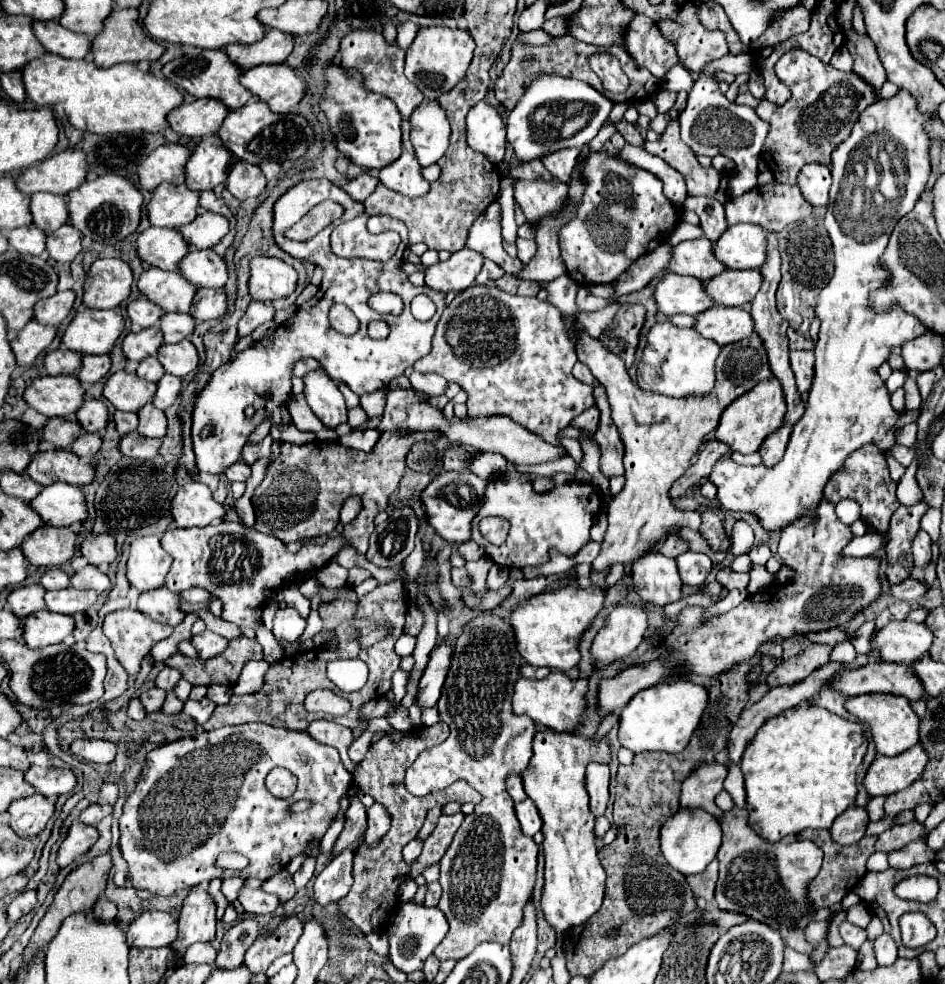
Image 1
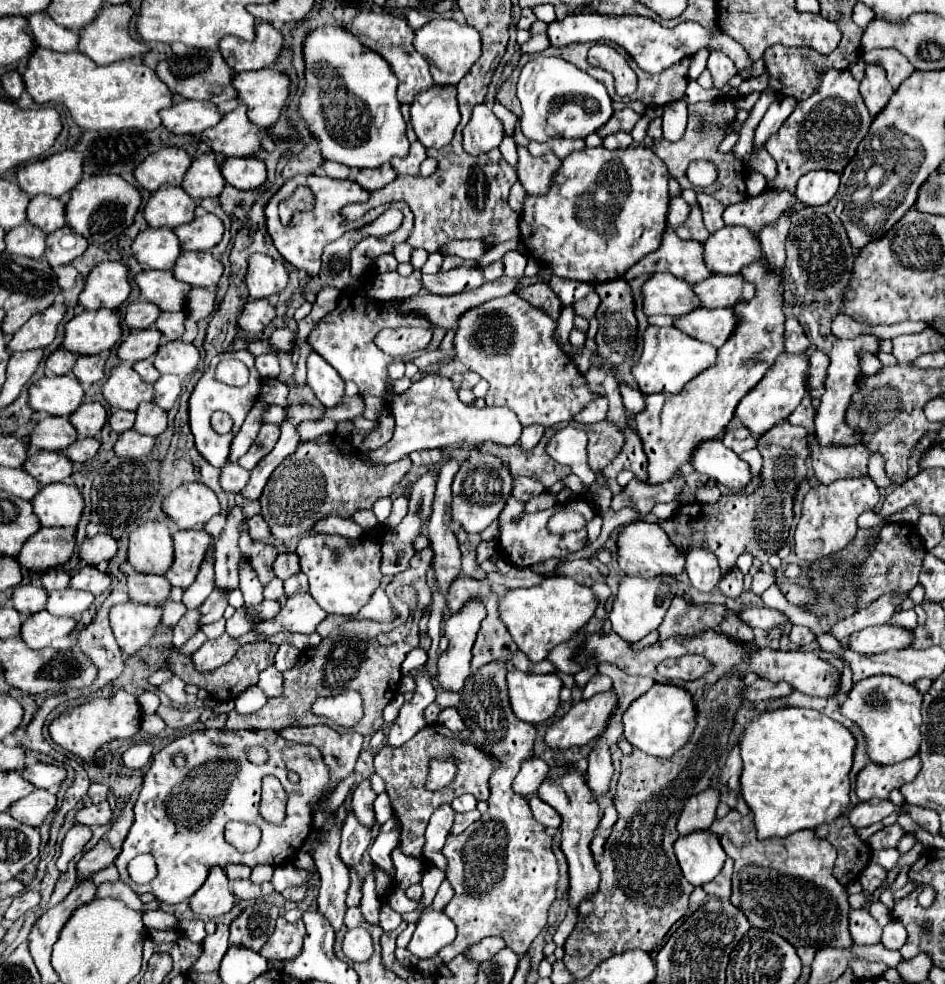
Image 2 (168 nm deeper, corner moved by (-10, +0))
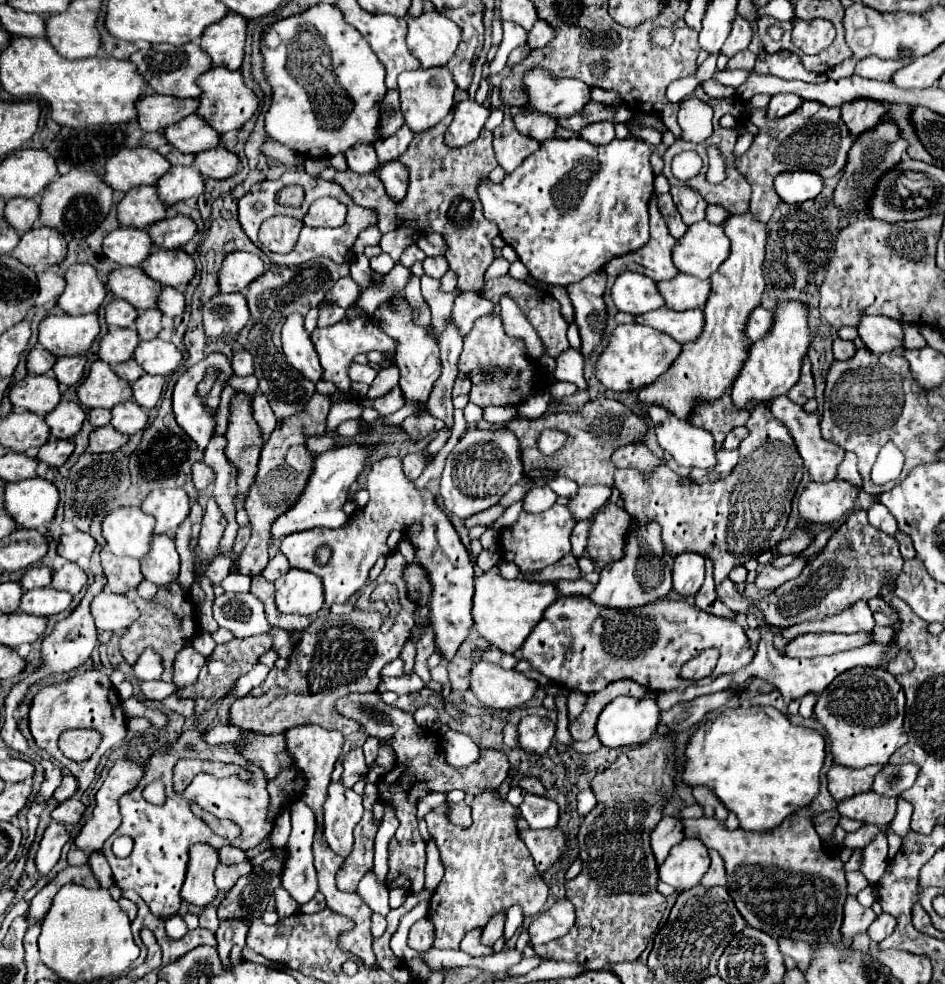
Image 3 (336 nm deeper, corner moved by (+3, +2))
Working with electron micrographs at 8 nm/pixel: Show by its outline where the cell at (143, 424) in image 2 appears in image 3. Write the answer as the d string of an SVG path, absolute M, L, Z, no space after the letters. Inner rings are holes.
M135 401L119 403L111 409L111 413L113 413L111 425L119 433L125 433L125 435L135 435L135 433L143 431L149 421L149 413L145 409L141 409L141 405L137 405Z

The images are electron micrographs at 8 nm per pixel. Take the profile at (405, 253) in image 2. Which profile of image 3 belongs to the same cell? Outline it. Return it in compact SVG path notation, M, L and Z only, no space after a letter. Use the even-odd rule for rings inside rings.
M369 227L369 229L361 231L361 235L359 235L357 241L355 241L353 251L355 251L357 255L361 255L363 249L365 249L367 245L379 245L379 241L381 241L381 233L379 233L379 229L377 229L377 227Z

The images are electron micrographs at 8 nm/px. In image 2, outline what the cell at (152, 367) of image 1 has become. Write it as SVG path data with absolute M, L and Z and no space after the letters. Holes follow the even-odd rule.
M152 357L134 363L134 369L136 369L136 373L138 373L146 383L156 383L156 379L160 377L160 373L158 373L156 367L154 367L154 359L152 359Z

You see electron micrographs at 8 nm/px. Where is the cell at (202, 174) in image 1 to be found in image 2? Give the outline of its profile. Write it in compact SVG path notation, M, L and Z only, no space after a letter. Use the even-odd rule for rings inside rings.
M208 153L194 159L182 181L182 189L194 201L202 201L206 197L218 197L224 185L226 181L222 179L220 173L220 155L216 153Z

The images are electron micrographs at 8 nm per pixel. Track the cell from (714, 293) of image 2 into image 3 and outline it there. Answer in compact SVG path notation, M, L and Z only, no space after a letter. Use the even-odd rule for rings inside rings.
M681 273L671 281L657 283L657 287L665 297L665 307L675 311L687 311L695 307L699 309L705 307L705 301L709 299L709 291L711 291L711 281Z

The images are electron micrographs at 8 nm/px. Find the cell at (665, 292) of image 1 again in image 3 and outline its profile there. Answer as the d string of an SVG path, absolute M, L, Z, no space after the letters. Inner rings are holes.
M621 273L611 287L613 303L619 311L643 315L665 305L661 293L657 293L657 283L641 273Z

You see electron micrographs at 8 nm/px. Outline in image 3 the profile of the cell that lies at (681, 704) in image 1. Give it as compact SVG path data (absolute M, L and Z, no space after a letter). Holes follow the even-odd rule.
M647 691L645 697L615 697L599 715L597 721L597 737L605 747L629 747L629 745L643 745L657 729L661 721L661 709L657 705L657 691Z

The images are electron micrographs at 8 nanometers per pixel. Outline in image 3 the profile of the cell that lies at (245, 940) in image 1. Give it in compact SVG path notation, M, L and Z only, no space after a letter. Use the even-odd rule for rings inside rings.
M285 849L275 851L277 859L269 859L259 867L253 867L253 871L247 877L241 877L237 885L227 893L227 897L217 907L219 921L225 921L229 917L241 917L241 921L253 923L255 919L261 919L271 893L281 885Z

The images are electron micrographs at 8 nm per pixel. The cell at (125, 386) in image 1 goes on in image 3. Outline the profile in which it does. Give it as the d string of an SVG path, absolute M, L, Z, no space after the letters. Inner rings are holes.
M95 361L87 379L79 385L77 397L83 407L107 407L129 401L133 395L131 383L117 377L105 361Z

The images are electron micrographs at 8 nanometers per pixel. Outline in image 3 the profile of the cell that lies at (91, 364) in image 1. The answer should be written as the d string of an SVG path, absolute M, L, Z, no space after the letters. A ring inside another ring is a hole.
M61 357L57 359L57 365L53 367L53 371L61 385L71 387L83 379L85 365L87 365L87 357Z

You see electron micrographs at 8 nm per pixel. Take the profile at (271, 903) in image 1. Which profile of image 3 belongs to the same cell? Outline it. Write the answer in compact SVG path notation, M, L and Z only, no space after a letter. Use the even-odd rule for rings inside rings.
M243 861L239 865L231 865L231 867L217 865L217 869L215 869L215 885L217 885L217 889L219 891L229 891L239 881L239 877L249 875L251 869L253 867L251 867L249 861Z

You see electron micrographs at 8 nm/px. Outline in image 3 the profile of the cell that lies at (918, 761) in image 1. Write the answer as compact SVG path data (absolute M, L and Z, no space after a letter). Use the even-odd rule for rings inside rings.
M833 765L827 773L829 791L835 797L835 801L843 801L843 799L849 799L857 793L865 793L871 789L875 773L881 769L883 769L881 765L869 765L863 769Z

